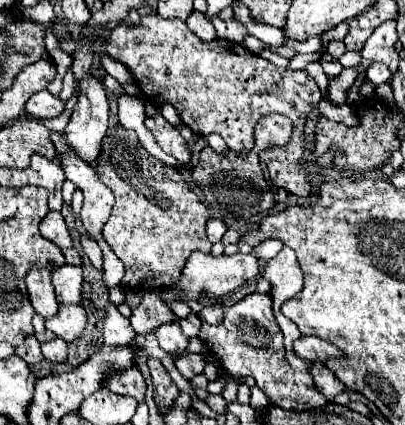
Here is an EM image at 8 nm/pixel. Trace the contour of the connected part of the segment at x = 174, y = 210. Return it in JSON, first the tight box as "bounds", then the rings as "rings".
{"bounds":[96,126,212,290],"rings":[[[122,126],[108,130],[96,172],[116,198],[112,216],[104,224],[104,240],[124,262],[124,288],[154,290],[168,286],[178,278],[188,254],[194,250],[210,252],[212,244],[206,238],[208,208],[202,206],[174,166],[166,166],[142,148],[134,132]]]}

